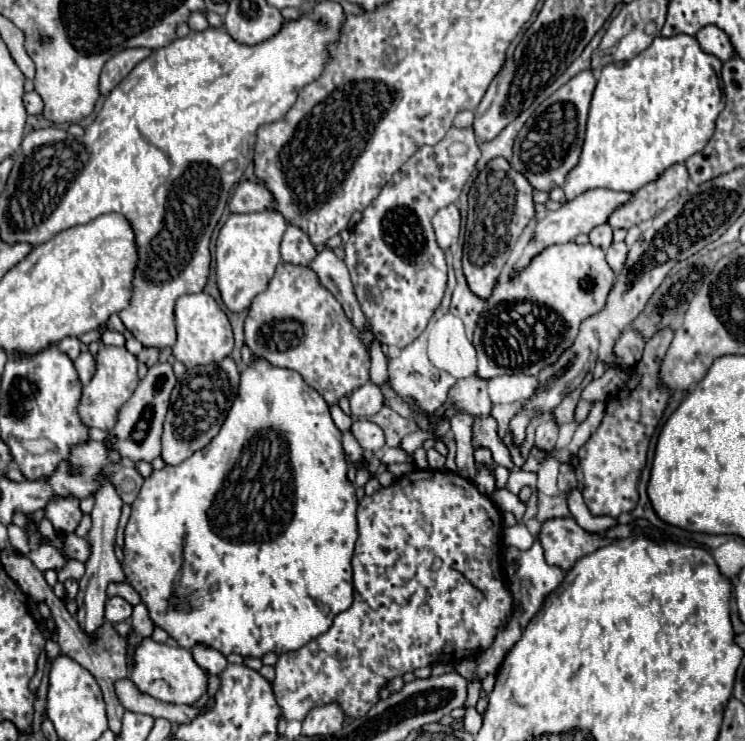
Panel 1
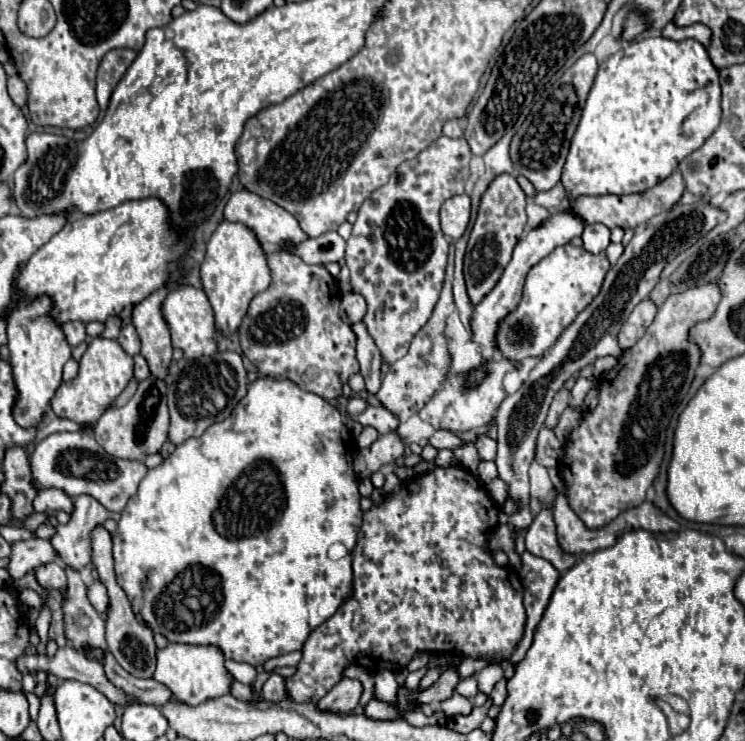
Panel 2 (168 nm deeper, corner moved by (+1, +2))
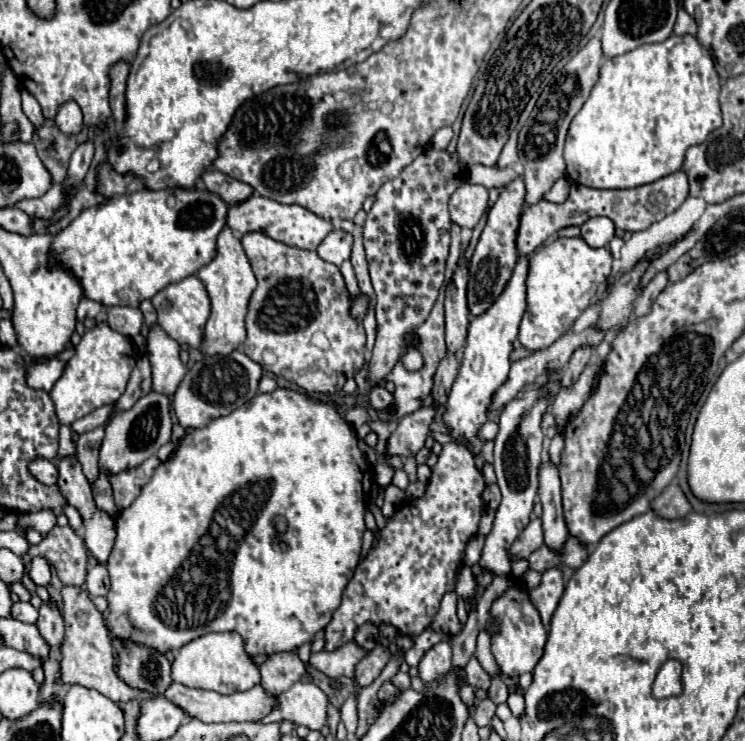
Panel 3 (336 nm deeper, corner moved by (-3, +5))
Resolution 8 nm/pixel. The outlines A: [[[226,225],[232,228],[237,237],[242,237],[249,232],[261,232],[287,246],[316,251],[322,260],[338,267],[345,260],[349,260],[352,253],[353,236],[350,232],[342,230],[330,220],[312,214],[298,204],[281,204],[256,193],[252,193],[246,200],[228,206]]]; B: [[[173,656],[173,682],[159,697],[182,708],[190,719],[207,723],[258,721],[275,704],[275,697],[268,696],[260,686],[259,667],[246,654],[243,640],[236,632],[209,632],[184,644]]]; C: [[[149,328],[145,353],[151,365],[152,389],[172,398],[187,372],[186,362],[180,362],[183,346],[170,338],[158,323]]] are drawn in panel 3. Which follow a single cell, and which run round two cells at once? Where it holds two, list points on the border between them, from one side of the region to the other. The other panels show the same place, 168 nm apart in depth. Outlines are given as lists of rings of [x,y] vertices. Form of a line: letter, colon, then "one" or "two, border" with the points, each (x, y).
A: two, border (336, 226), (319, 242), (314, 250)
B: two, border (173, 682), (190, 688), (217, 691), (223, 695), (245, 691), (258, 684)
C: one

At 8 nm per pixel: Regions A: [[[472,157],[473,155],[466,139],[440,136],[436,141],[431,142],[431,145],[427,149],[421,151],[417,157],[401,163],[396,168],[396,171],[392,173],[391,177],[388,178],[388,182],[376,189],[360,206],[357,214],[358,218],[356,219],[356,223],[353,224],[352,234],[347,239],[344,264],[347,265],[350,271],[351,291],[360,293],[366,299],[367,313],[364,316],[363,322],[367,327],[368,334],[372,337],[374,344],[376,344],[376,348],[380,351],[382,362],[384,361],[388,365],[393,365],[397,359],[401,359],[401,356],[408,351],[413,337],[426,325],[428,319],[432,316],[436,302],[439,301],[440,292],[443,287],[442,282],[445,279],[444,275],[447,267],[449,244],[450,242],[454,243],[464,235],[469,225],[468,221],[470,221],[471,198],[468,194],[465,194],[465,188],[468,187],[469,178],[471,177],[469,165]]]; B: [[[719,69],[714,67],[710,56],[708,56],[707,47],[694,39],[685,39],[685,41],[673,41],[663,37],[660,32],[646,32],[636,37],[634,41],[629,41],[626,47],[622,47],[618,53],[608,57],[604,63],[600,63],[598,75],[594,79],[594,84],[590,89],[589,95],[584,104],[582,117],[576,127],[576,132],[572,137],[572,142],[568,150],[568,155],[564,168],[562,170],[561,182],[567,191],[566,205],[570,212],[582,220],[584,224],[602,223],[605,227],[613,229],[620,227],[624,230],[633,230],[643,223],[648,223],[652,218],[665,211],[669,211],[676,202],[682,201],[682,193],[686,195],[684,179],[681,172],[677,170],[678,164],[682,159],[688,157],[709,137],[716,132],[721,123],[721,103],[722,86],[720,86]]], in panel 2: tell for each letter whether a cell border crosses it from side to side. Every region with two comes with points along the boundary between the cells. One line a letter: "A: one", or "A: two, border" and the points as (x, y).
A: two, border (464, 194), (451, 196), (438, 211), (441, 230), (451, 241)
B: two, border (677, 170), (642, 192), (629, 194), (581, 194), (578, 197), (568, 199)

